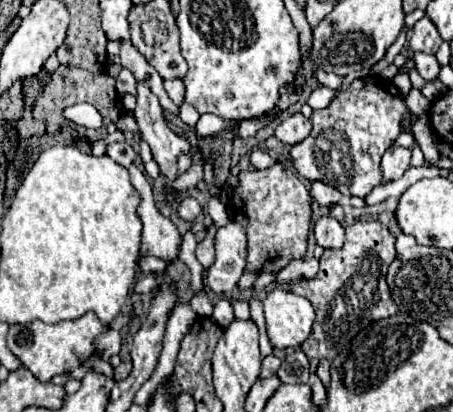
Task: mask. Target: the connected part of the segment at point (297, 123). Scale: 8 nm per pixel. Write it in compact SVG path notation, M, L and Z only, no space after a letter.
M301 112L285 118L285 120L275 128L275 136L277 136L281 142L289 144L289 146L305 140L305 138L309 136L309 132L311 132L311 120L305 118Z

